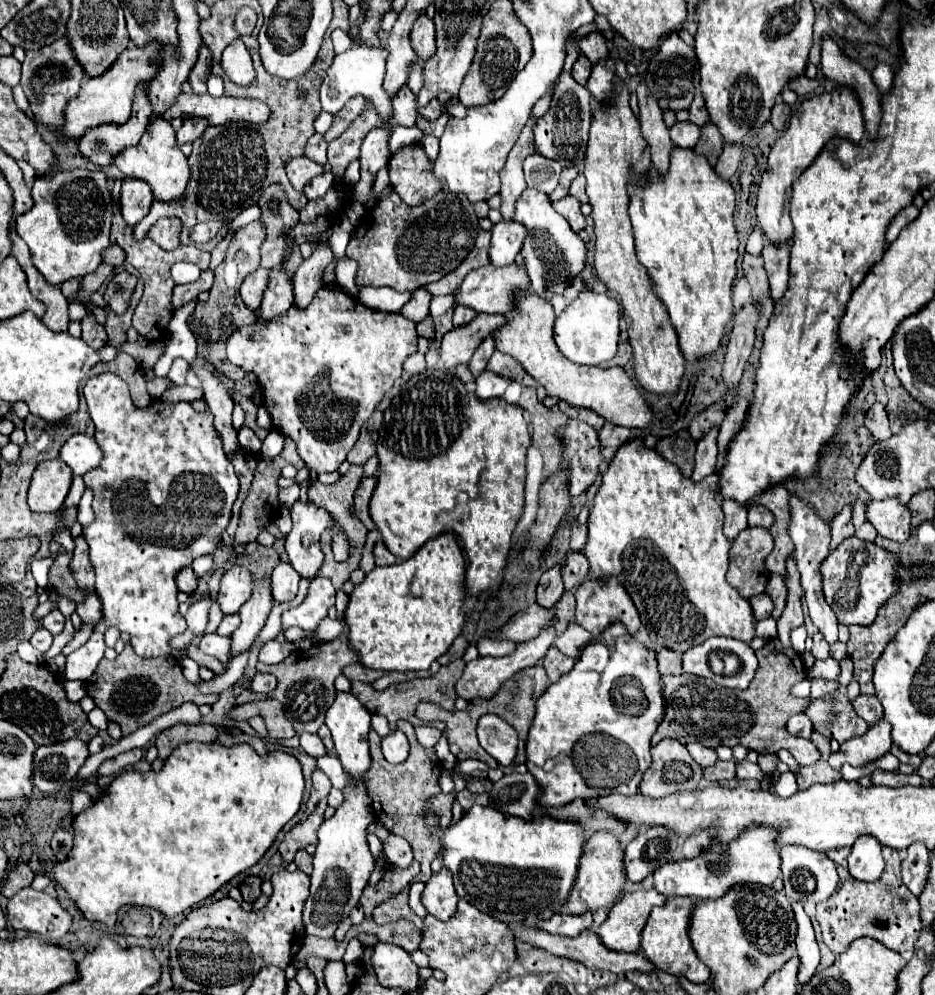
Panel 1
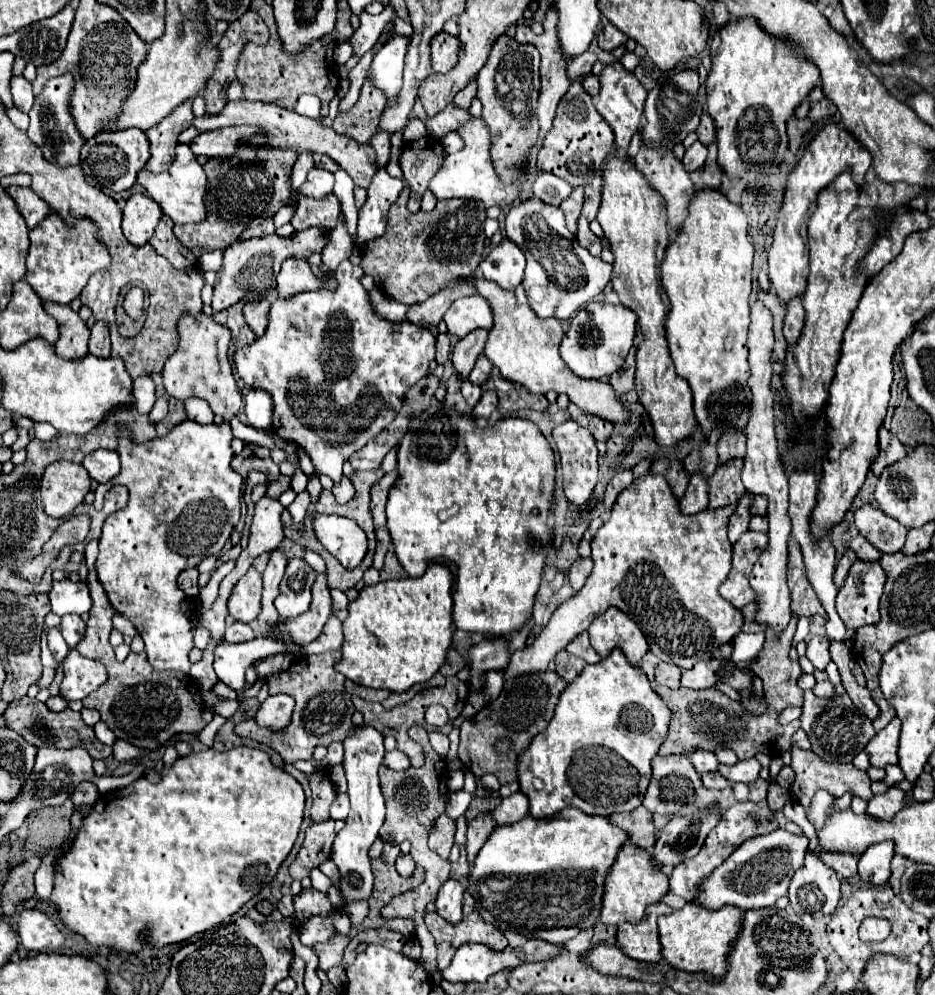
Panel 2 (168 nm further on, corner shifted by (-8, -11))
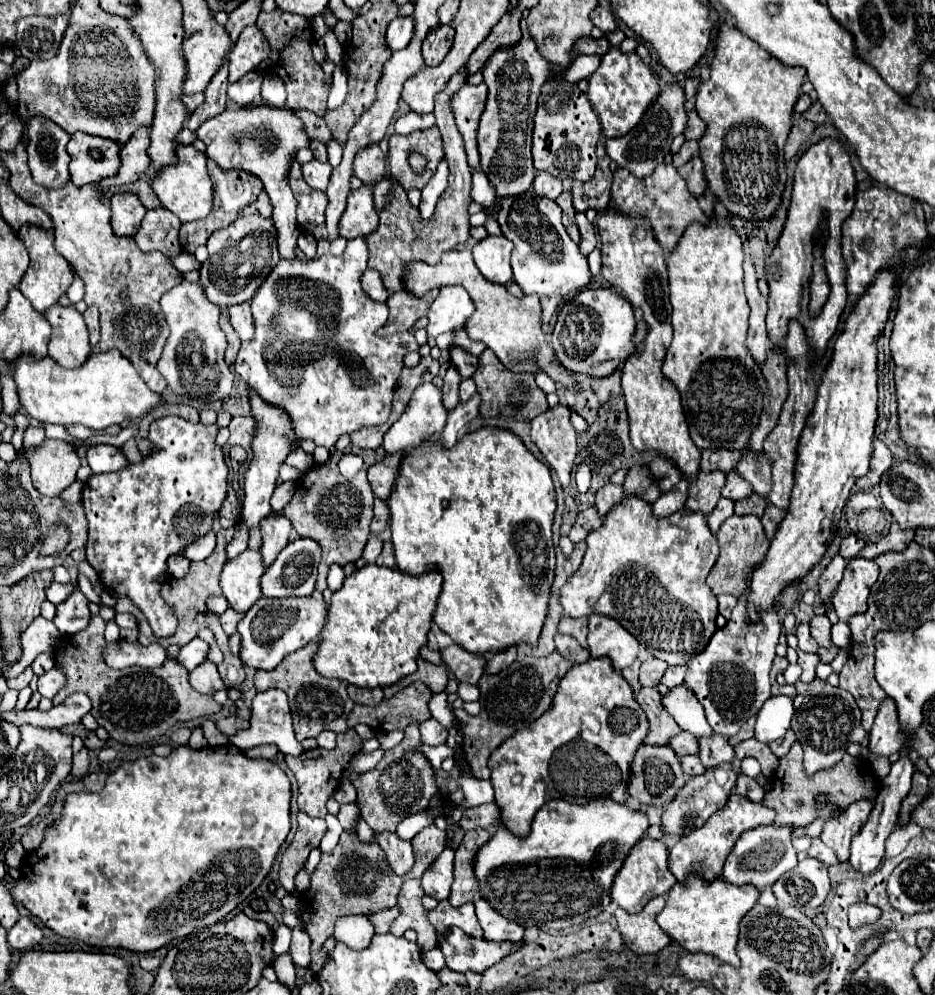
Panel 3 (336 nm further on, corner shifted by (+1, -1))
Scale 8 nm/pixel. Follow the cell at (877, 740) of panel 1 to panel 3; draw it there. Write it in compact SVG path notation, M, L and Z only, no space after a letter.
M890 697L884 699L884 703L880 705L868 739L870 739L868 751L874 755L886 755L888 757L888 755L894 755L900 751L904 735L900 733L896 705Z

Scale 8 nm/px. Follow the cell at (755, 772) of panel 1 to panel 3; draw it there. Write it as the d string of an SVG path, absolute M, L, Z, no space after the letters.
M714 735L714 737L700 737L700 759L704 767L718 767L722 763L732 763L734 761L734 749L730 747L728 739L724 735Z

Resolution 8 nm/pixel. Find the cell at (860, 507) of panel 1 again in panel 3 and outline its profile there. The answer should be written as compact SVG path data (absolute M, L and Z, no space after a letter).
M848 535L848 537L844 537L842 543L840 543L840 555L842 555L846 561L850 561L850 559L854 559L854 557L860 555L860 551L864 549L864 545L866 545L866 541L862 541L860 537Z

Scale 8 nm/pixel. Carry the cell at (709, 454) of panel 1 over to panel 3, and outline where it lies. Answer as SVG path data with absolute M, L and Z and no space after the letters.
M682 479L674 489L666 491L654 505L654 515L656 517L668 517L672 513L676 513L678 509L682 509L686 505L686 499L688 499L688 481Z

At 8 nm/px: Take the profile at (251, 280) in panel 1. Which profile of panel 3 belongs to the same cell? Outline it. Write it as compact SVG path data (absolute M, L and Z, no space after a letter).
M240 303L228 309L230 313L230 323L232 327L238 331L240 339L252 339L254 337L254 321L252 321L252 311L250 311L250 303Z

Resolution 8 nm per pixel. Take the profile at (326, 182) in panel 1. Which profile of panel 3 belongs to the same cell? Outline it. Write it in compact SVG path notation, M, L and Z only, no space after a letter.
M294 163L290 169L290 187L298 201L300 229L312 233L316 239L326 239L326 225L324 225L324 209L328 205L326 193L320 193L306 185L298 163Z

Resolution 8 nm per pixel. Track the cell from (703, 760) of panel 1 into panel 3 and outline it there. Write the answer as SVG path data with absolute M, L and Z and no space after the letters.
M682 731L680 735L672 737L670 741L670 747L676 751L676 755L684 757L684 755L696 755L698 753L698 737L688 733L688 731Z

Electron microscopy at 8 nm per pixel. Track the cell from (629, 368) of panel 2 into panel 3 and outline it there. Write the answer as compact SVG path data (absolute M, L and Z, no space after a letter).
M616 369L616 373L612 373L610 377L592 379L592 389L594 389L594 393L596 393L600 403L606 403L610 397L622 393L622 389L620 389L620 377L622 377L622 369Z

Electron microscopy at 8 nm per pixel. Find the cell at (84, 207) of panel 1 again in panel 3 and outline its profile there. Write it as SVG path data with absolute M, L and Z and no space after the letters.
M22 225L18 235L24 239L26 249L30 253L30 267L28 267L28 273L24 273L20 281L20 291L24 293L26 299L30 299L36 311L44 313L50 305L58 303L58 299L72 285L72 265L56 253L52 229L38 229L38 225Z

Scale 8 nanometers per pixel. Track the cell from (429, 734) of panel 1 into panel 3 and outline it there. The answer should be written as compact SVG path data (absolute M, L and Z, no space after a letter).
M428 719L420 723L420 737L424 745L440 745L446 741L446 735L448 731L436 719Z

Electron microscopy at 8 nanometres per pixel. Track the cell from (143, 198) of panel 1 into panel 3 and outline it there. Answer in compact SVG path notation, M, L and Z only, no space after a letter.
M114 193L112 195L112 229L116 235L136 235L140 221L144 219L146 207L136 193Z

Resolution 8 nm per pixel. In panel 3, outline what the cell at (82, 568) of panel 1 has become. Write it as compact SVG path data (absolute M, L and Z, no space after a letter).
M96 615L96 619L92 619L84 631L76 633L72 637L72 641L64 641L58 647L56 661L66 671L68 685L58 691L58 695L54 697L54 705L62 703L74 691L86 693L92 701L92 715L98 721L98 725L104 727L112 739L116 739L120 743L126 743L126 745L144 745L144 743L164 735L172 725L180 723L180 721L206 717L206 715L218 713L222 709L212 697L208 697L204 693L198 693L188 683L188 671L174 659L166 659L164 665L160 665L156 669L140 669L140 665L134 665L134 667L128 667L128 669L108 669L108 665L104 665L104 645L106 645L104 627L106 627L106 623L102 621L100 615Z

